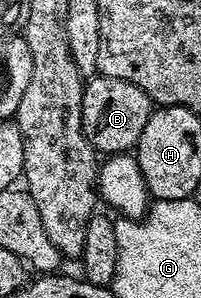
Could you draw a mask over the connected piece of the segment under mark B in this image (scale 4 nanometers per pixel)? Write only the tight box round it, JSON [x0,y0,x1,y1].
[81,75,153,154]

